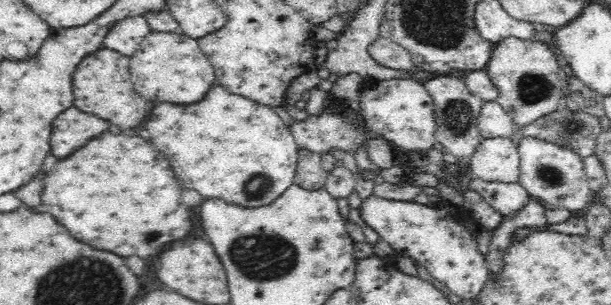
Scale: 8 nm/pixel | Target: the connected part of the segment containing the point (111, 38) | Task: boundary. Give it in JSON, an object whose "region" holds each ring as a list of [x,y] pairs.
{"region":[[[126,16],[126,19],[114,23],[114,27],[104,39],[104,45],[114,51],[120,51],[122,55],[134,55],[148,33],[150,26],[144,16]]]}

